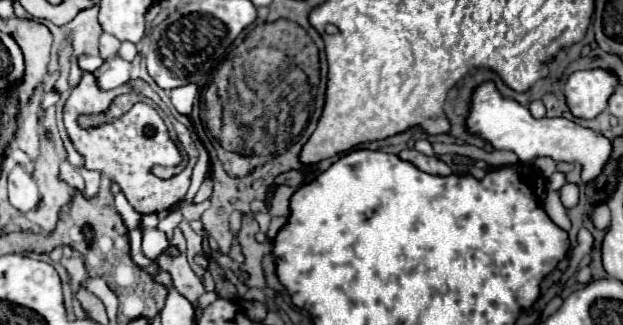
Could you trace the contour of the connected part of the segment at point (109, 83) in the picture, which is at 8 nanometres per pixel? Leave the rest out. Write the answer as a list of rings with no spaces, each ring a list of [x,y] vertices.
[[[113,57],[113,59],[107,59],[93,75],[95,75],[99,89],[109,91],[109,89],[115,89],[115,87],[123,85],[125,81],[129,81],[131,63],[123,61],[121,57]]]

